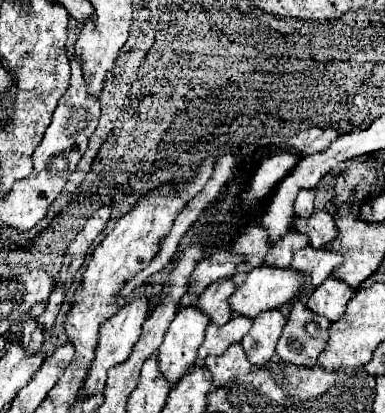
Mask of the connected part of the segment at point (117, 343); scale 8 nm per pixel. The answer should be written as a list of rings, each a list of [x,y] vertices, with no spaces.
[[[136,299],[132,303],[126,303],[124,307],[118,309],[118,313],[114,317],[110,317],[102,329],[100,329],[100,341],[98,341],[98,349],[96,349],[96,359],[90,367],[90,375],[80,391],[80,397],[86,397],[86,395],[96,395],[96,393],[102,393],[104,391],[104,385],[106,385],[106,373],[110,367],[116,367],[120,363],[124,363],[130,353],[132,353],[132,347],[136,343],[136,339],[140,337],[140,331],[142,331],[142,323],[146,321],[146,315],[148,315],[148,299]]]

